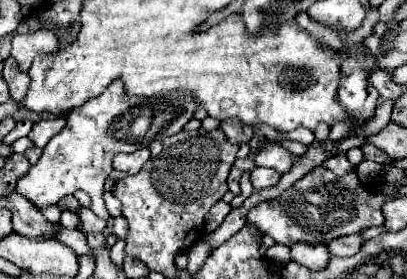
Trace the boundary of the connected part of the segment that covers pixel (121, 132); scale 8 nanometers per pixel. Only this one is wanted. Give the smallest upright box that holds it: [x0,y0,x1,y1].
[16,81,198,219]

